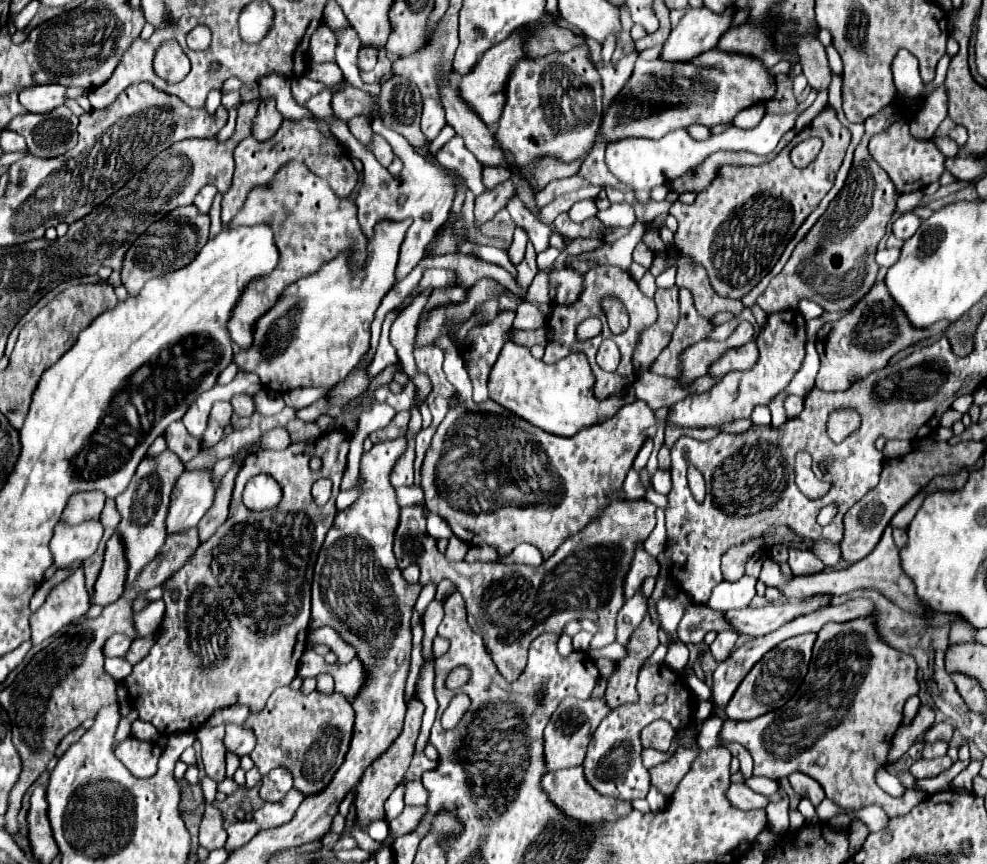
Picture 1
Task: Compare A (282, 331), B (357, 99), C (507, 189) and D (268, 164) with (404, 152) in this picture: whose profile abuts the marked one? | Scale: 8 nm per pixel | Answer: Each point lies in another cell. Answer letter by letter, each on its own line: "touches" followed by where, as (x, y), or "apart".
A: touches (401, 242)
B: touches (340, 118)
C: apart
D: touches (344, 145)

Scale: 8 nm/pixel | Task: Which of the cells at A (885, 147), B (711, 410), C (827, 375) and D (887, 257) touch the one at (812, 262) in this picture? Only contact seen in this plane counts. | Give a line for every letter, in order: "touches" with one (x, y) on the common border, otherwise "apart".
A: touches (877, 162)
B: touches (782, 311)
C: touches (861, 296)
D: touches (876, 261)

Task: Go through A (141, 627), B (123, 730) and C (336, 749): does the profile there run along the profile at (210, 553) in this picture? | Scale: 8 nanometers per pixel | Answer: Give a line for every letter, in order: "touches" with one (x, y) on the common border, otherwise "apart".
A: touches (163, 616)
B: touches (136, 710)
C: touches (268, 698)

